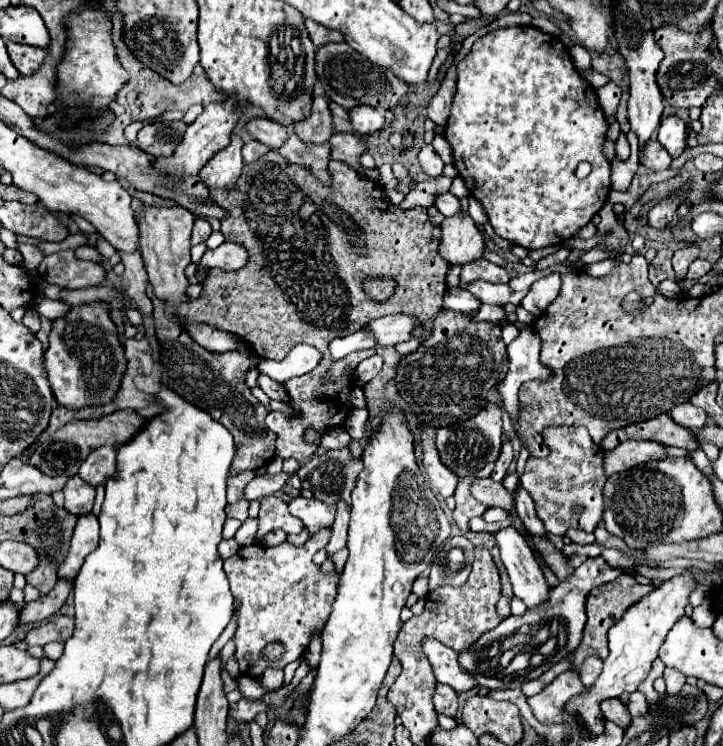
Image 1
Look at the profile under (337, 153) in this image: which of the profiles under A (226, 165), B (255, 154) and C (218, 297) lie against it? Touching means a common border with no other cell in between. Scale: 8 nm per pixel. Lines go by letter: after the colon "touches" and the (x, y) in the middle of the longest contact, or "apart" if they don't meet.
A: apart
B: apart
C: touches (346, 162)

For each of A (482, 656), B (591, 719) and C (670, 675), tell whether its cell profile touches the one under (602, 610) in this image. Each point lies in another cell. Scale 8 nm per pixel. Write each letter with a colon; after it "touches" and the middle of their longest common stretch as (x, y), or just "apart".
A: touches (586, 613)
B: touches (619, 619)
C: apart

